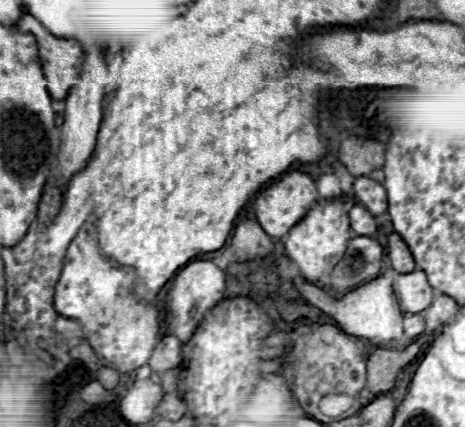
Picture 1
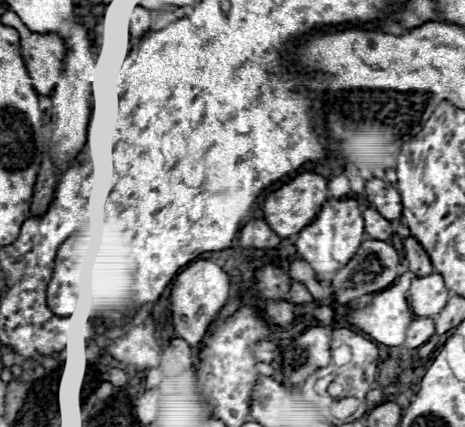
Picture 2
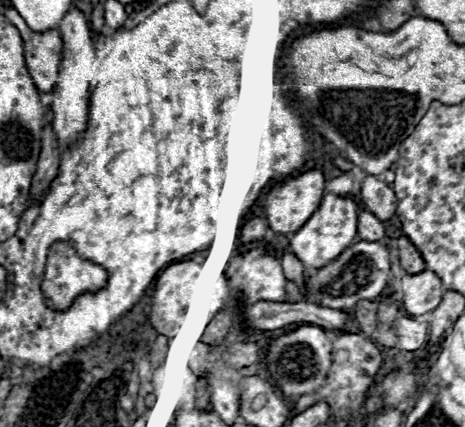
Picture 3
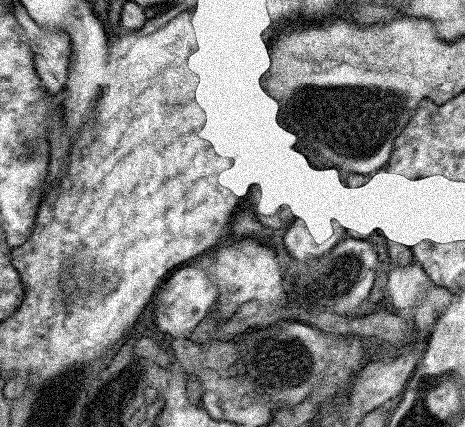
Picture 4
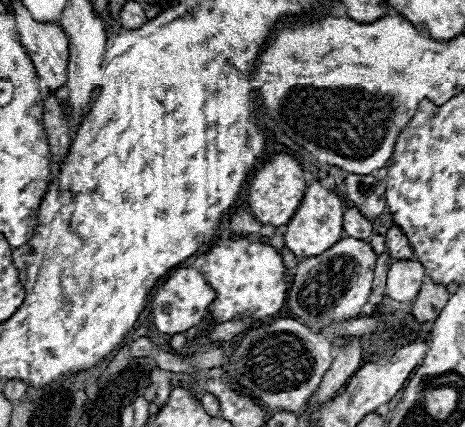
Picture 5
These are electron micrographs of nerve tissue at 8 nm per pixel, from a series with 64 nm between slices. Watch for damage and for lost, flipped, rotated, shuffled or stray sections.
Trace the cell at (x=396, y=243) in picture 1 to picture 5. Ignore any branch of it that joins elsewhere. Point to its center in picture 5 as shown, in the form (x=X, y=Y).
(x=398, y=245)

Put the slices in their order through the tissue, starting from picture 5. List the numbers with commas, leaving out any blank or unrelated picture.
5, 4, 3, 2, 1

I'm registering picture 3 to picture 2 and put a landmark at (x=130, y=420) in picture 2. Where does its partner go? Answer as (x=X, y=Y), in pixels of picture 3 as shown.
(x=112, y=416)

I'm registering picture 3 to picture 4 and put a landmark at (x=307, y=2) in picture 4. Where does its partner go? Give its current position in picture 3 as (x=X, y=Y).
(x=315, y=4)

